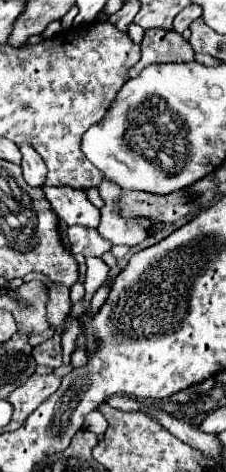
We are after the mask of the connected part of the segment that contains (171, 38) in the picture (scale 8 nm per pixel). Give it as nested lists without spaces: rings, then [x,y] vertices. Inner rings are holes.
[[[147,30],[141,44],[141,60],[127,72],[127,80],[137,78],[139,72],[151,64],[191,62],[193,54],[191,44],[179,32]]]

